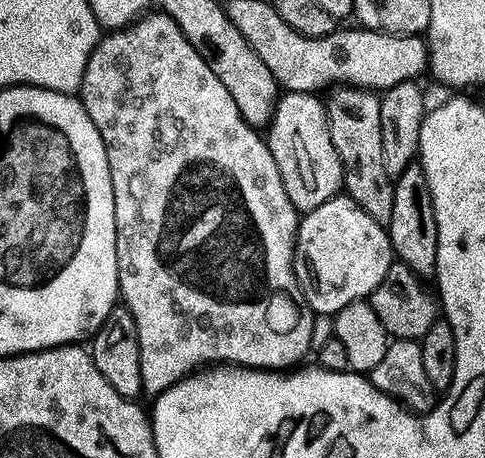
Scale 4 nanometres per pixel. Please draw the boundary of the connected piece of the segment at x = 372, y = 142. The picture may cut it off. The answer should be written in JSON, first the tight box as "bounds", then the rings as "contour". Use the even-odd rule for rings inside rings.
{"bounds":[325,85,395,228],"contour":[[[345,85],[335,86],[329,95],[330,99],[325,100],[328,133],[342,162],[345,194],[356,201],[356,205],[360,205],[360,209],[364,209],[372,221],[389,228],[395,180],[384,165],[384,136],[380,134],[381,98],[375,92]]]}

